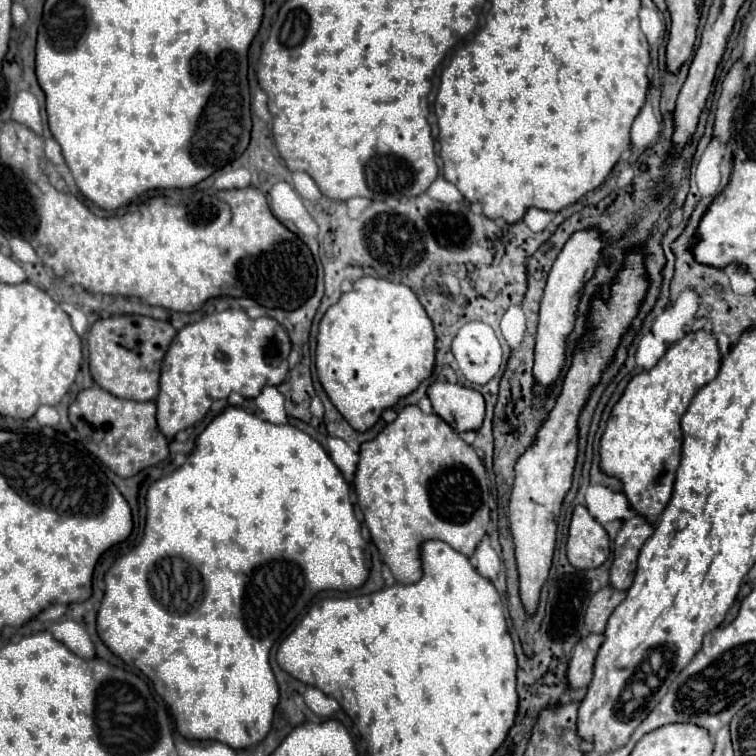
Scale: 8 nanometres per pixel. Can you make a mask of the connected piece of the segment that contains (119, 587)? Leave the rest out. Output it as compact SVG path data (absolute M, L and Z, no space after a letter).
M227 406L195 438L195 450L187 456L185 464L173 474L167 474L151 484L145 504L147 518L141 542L129 554L123 554L113 562L113 566L105 572L104 588L92 588L92 596L88 600L93 600L97 608L97 634L111 652L115 652L123 662L139 668L155 684L157 694L167 702L171 712L175 712L177 732L183 738L217 740L235 750L255 746L267 736L275 706L279 702L277 680L269 666L269 650L273 642L291 632L317 592L355 590L367 580L371 556L351 508L349 488L329 454L311 436L291 424L271 424L242 407Z

